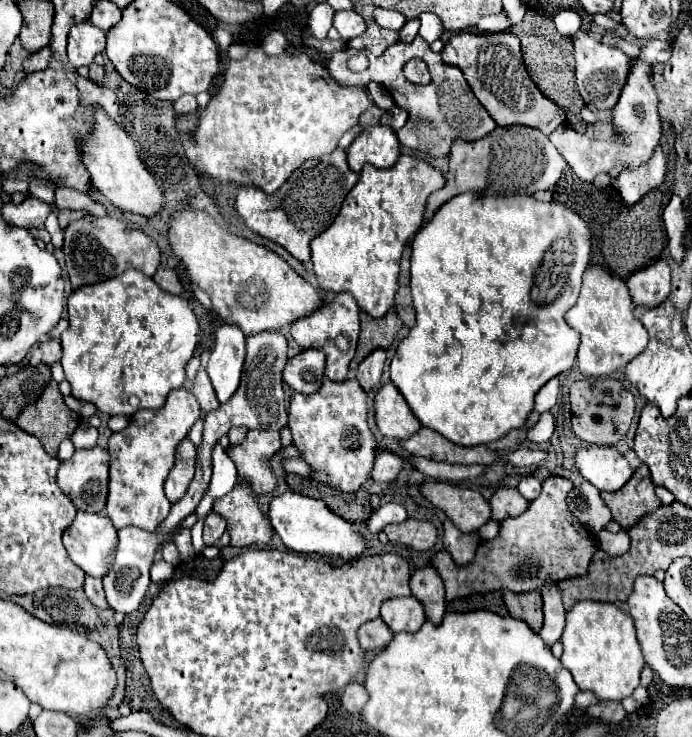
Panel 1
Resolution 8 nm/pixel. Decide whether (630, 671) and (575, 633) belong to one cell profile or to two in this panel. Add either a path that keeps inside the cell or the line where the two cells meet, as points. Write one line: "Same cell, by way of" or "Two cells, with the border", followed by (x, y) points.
Same cell, by way of (603, 652)

